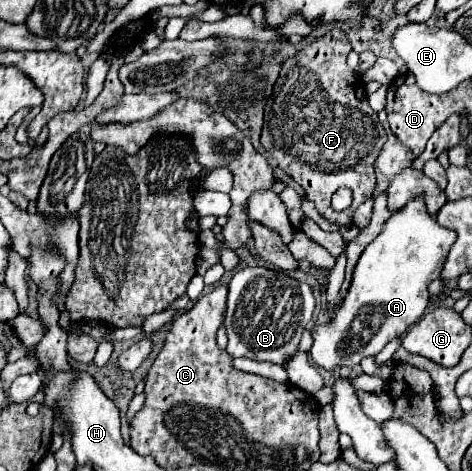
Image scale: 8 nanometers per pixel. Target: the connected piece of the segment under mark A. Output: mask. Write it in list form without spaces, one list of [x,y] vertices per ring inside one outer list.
[[[414,199],[392,215],[382,233],[360,255],[346,297],[336,305],[328,323],[312,327],[310,357],[326,371],[356,367],[364,357],[374,357],[394,337],[404,335],[428,307],[428,285],[440,277],[444,259],[456,233],[440,227],[428,215],[424,201]]]

